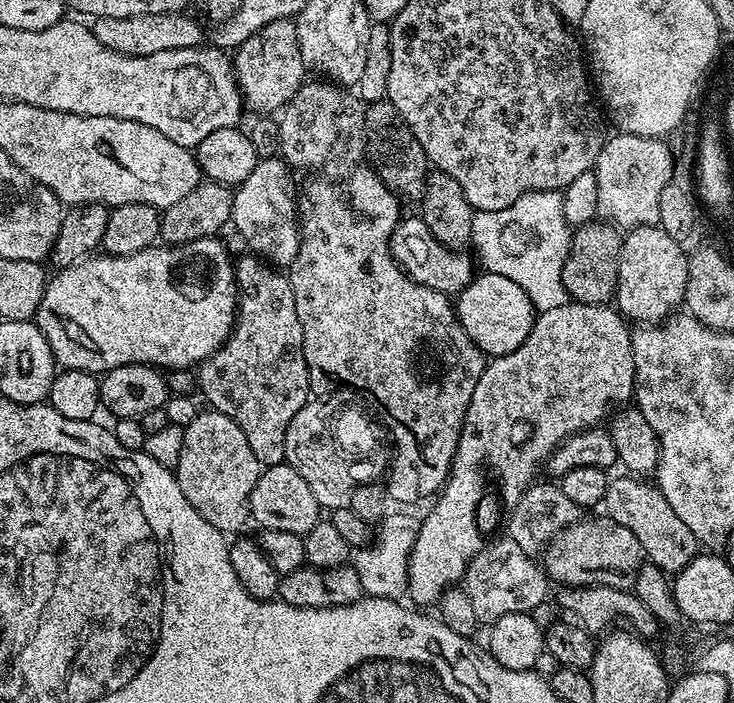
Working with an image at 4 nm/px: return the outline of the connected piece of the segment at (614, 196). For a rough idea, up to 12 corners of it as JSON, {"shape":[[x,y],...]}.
{"shape":[[609,135],[597,213],[621,230],[659,225],[674,178],[668,140]]}

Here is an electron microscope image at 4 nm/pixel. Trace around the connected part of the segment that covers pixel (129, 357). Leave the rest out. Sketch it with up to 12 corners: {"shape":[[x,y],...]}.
{"shape":[[220,238],[93,254],[45,283],[61,369],[192,370],[238,299]]}

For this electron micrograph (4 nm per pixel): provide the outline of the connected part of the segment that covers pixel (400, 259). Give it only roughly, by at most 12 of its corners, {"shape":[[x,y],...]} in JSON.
{"shape":[[416,214],[390,238],[411,280],[449,296],[476,272],[469,253],[442,246]]}

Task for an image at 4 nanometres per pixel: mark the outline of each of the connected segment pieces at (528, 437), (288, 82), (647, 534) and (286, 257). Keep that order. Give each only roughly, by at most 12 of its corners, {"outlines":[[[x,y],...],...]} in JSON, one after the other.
{"outlines":[[[611,303],[541,312],[474,386],[408,562],[459,585],[560,444],[633,399]],[[295,19],[235,49],[240,95],[279,113],[306,80]],[[609,479],[603,511],[626,526],[647,563],[682,571],[694,530],[655,483]],[[281,157],[259,159],[232,197],[253,255],[291,267],[298,186]]]}

